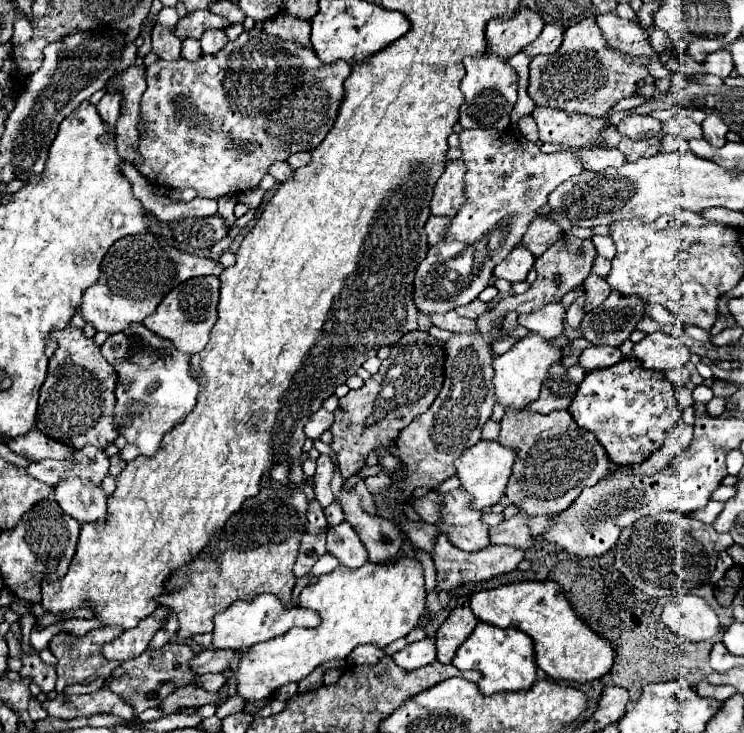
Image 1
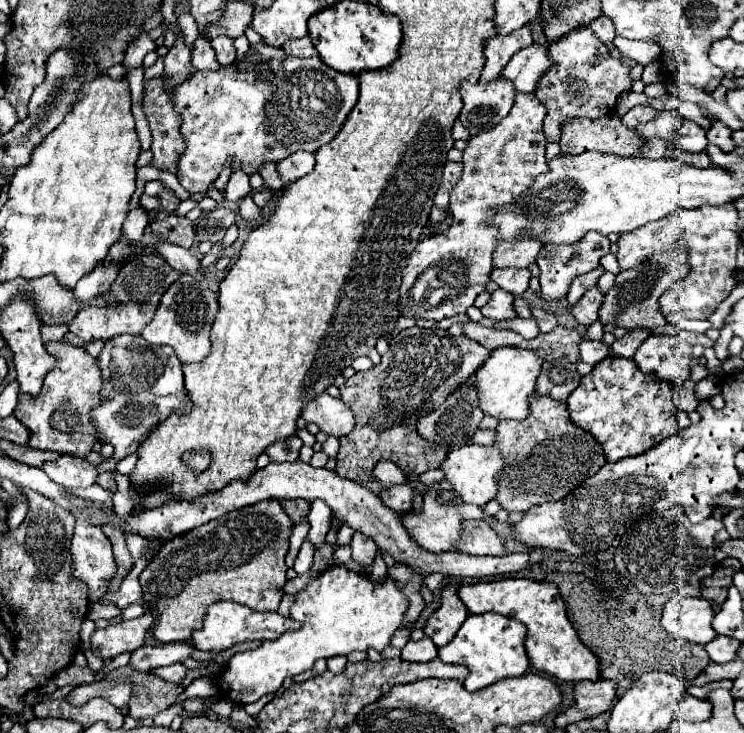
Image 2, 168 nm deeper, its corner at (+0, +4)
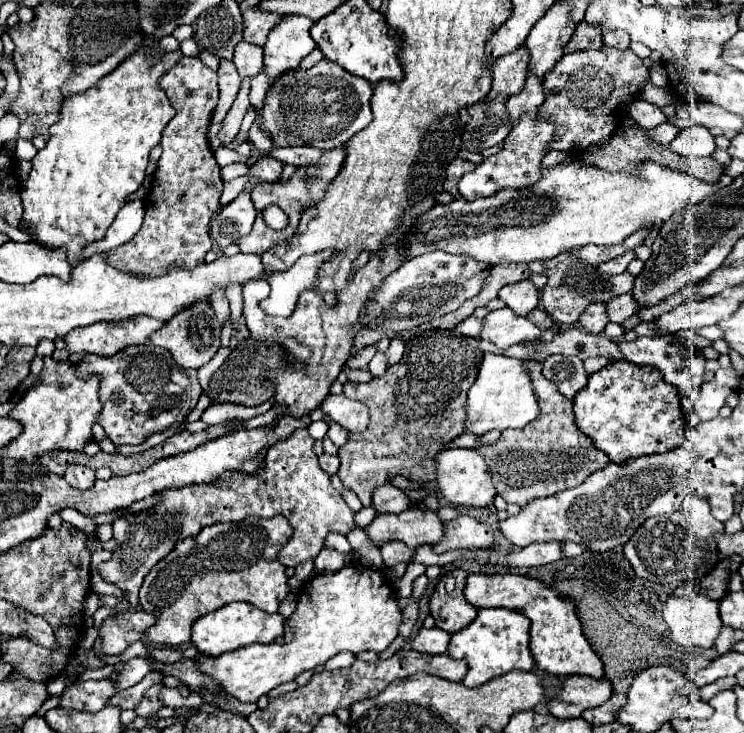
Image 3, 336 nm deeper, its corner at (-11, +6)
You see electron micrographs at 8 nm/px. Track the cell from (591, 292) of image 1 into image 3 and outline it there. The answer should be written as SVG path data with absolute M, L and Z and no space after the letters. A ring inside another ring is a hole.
M599 302L587 306L587 310L579 316L579 326L591 334L601 334L603 328L607 326L607 322L609 322L609 318L605 312L605 306Z

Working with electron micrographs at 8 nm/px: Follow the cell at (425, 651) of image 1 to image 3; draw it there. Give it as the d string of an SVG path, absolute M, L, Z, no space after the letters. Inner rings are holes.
M421 628L411 642L411 648L423 654L443 654L447 652L449 638L451 634L441 628Z

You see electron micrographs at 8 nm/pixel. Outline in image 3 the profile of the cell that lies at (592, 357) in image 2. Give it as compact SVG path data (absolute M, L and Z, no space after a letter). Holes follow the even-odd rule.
M667 334L659 338L637 338L635 342L619 342L619 348L625 354L625 360L637 364L637 366L651 366L663 374L663 380L671 386L677 388L679 396L691 398L693 402L699 398L699 390L703 384L703 366L705 358L695 356L695 358L685 358L689 352L687 350L697 350L693 348L685 338L677 334Z

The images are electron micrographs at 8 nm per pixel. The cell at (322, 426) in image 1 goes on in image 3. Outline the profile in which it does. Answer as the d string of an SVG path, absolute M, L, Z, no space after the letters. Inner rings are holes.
M329 394L323 400L321 410L333 422L341 424L349 432L361 432L363 428L367 428L367 422L369 422L367 406L363 406L357 400L349 400L347 396L333 396L333 394Z

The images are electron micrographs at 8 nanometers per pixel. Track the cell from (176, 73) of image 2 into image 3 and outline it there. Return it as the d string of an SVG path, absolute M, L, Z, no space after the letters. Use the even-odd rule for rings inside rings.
M181 58L177 66L161 78L161 84L175 108L175 116L163 130L159 142L163 154L157 162L153 186L145 196L143 226L133 240L105 252L105 260L111 262L111 266L135 270L135 274L155 274L155 270L163 270L163 266L169 264L195 266L203 262L213 246L209 222L221 208L221 168L207 140L209 120L219 98L217 72L209 70L199 58Z

